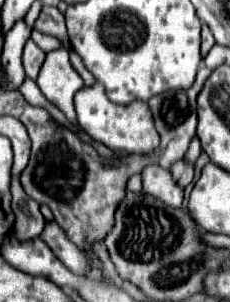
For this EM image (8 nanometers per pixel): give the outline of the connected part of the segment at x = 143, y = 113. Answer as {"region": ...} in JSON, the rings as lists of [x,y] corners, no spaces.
{"region":[[[96,83],[94,87],[82,87],[76,97],[76,115],[78,115],[78,125],[96,141],[104,143],[108,149],[118,151],[122,157],[128,155],[148,155],[154,149],[158,149],[160,145],[160,135],[154,129],[154,121],[152,121],[152,113],[148,103],[144,101],[132,101],[130,105],[116,105],[112,101],[108,101],[104,87],[100,83]]]}

